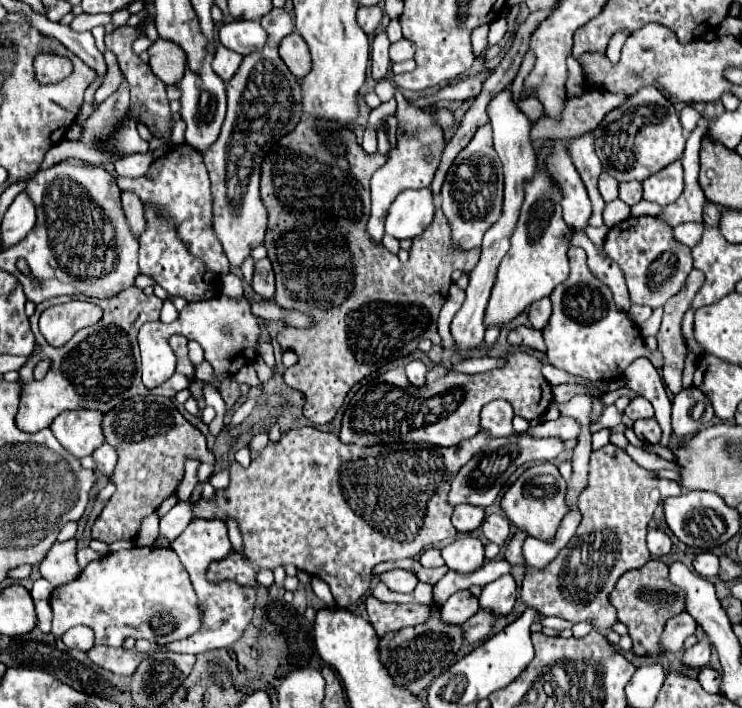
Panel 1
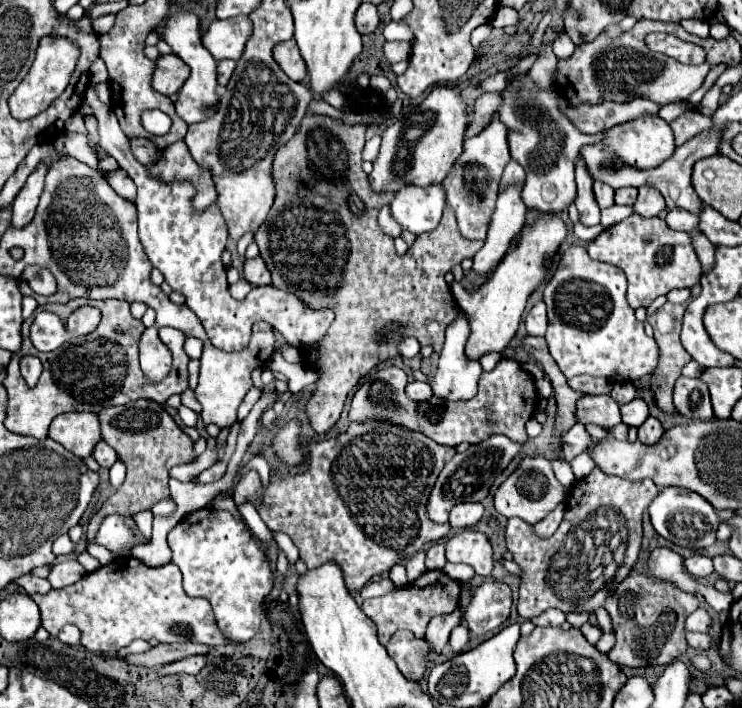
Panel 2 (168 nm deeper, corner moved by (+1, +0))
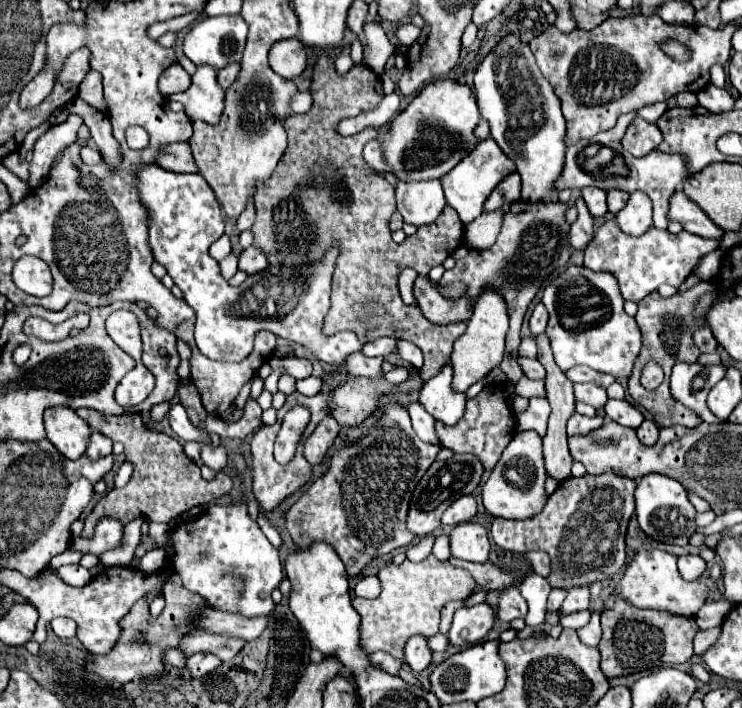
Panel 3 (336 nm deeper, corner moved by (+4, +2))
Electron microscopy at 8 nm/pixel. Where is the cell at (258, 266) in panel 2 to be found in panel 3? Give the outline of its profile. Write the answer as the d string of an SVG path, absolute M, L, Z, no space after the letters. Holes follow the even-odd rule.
M250 246L250 248L242 250L242 254L238 258L238 268L252 276L252 274L262 272L262 268L268 268L268 260L266 260L266 256L258 248Z

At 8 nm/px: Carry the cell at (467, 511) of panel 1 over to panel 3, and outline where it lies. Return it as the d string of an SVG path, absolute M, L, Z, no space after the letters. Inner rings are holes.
M462 496L450 504L450 508L442 516L442 524L446 526L456 526L462 522L470 522L476 516L476 500L474 496Z

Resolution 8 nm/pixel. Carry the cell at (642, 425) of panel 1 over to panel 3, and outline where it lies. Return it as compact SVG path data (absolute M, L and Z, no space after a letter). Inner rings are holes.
M644 420L644 422L638 426L638 438L640 438L640 442L646 444L646 446L656 444L656 440L658 440L658 426L656 426L656 422Z

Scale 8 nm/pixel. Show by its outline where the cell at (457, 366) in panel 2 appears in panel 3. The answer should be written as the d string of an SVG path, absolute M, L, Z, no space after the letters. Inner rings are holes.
M446 364L434 378L426 380L418 400L424 404L424 408L440 422L452 426L464 416L466 408L466 394L454 392L452 388L452 366Z

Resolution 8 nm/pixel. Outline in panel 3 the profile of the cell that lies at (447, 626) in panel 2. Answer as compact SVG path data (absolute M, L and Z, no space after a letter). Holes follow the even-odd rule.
M412 636L404 648L404 660L414 672L422 672L432 662L432 652L426 644L426 636Z

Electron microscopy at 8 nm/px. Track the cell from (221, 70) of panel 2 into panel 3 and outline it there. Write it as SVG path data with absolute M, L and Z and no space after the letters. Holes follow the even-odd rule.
M234 62L234 64L228 64L228 68L222 68L218 70L218 84L226 90L238 76L238 70L240 70L240 64Z

